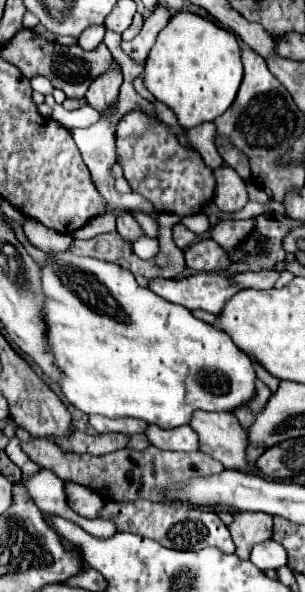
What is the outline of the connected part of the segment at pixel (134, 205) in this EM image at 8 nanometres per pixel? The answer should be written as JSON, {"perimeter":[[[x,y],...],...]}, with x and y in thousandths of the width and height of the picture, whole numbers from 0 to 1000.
{"perimeter":[[[377,171],[344,191],[331,191],[331,198],[325,198],[325,204],[318,204],[311,211],[298,211],[298,215],[285,215],[285,218],[226,218],[226,221],[233,221],[233,228],[239,228],[239,235],[246,235],[252,248],[259,248],[259,255],[266,255],[266,262],[272,262],[279,279],[285,279],[292,289],[298,289],[305,313],[318,316],[325,329],[344,336],[344,360],[456,353],[456,356],[475,356],[475,360],[489,360],[489,363],[508,367],[508,353],[502,353],[502,346],[495,346],[482,336],[469,336],[462,329],[449,329],[449,326],[436,326],[436,323],[430,323],[430,326],[390,326],[390,323],[377,319],[377,299],[364,296],[364,285],[370,285],[370,279],[384,275],[377,221],[370,221],[370,208],[364,208],[364,198],[370,198],[377,191],[384,191],[384,171]]]}

